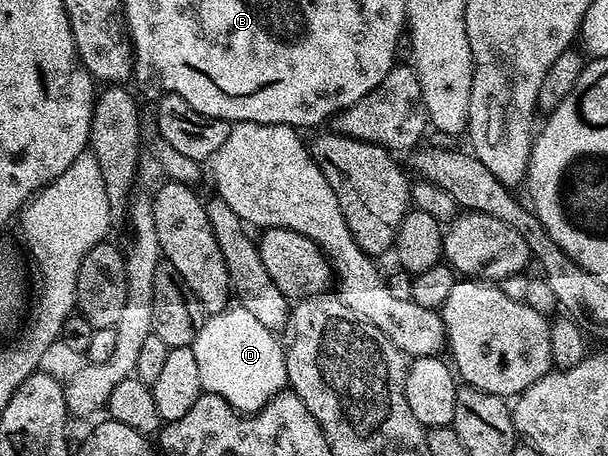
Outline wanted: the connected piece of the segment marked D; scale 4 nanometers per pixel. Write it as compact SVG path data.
M229 307L211 314L190 348L198 363L201 390L218 394L230 403L232 409L242 414L256 413L267 401L285 392L288 385L285 346L281 338L258 323L250 312L239 307Z

